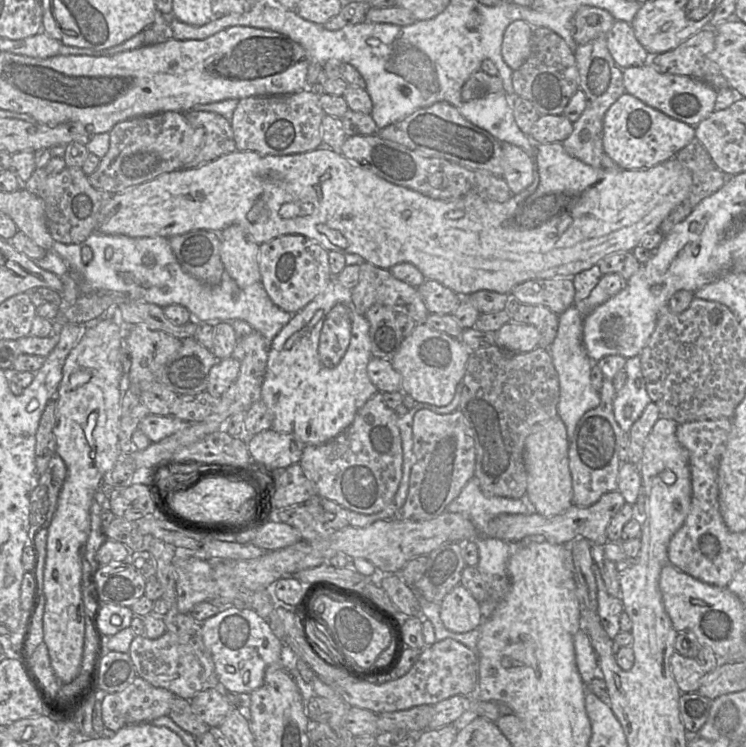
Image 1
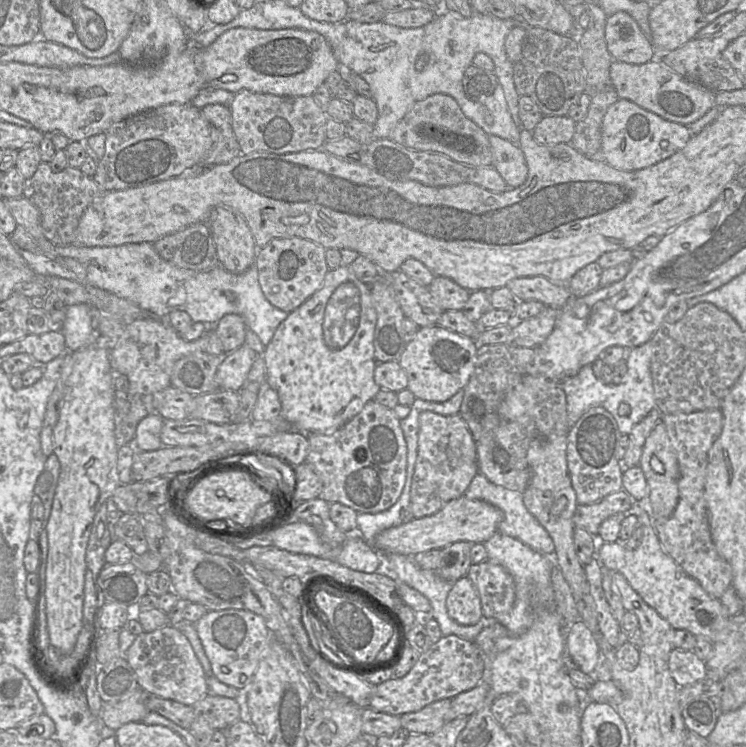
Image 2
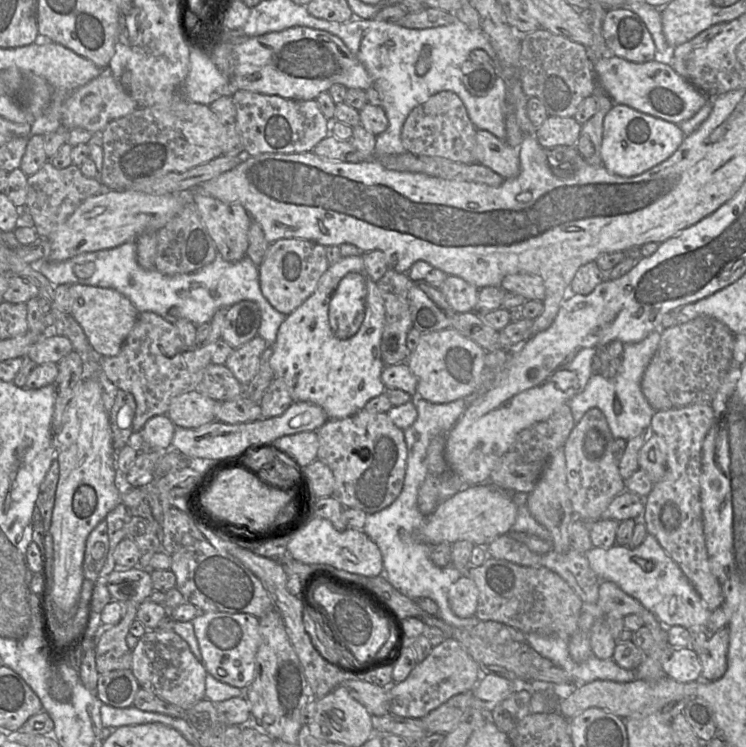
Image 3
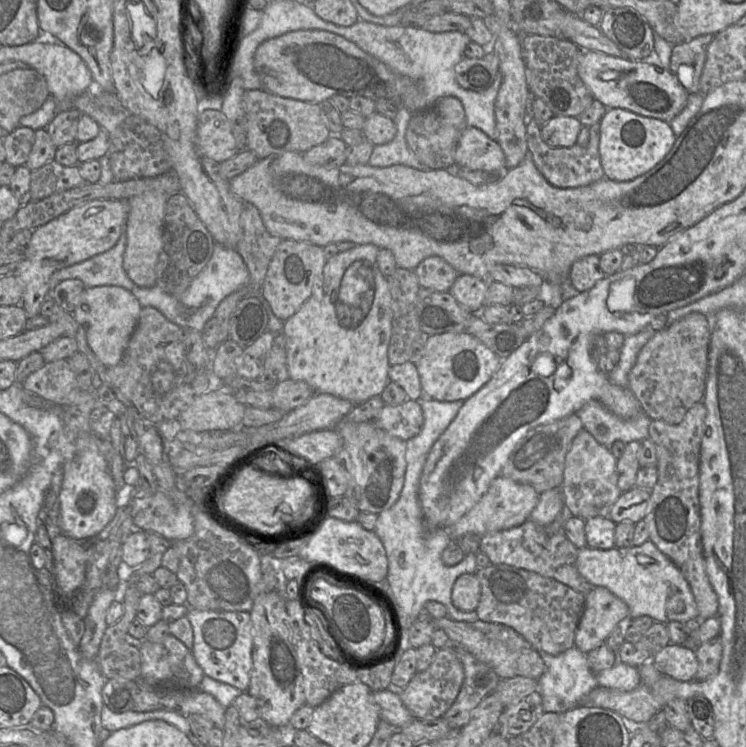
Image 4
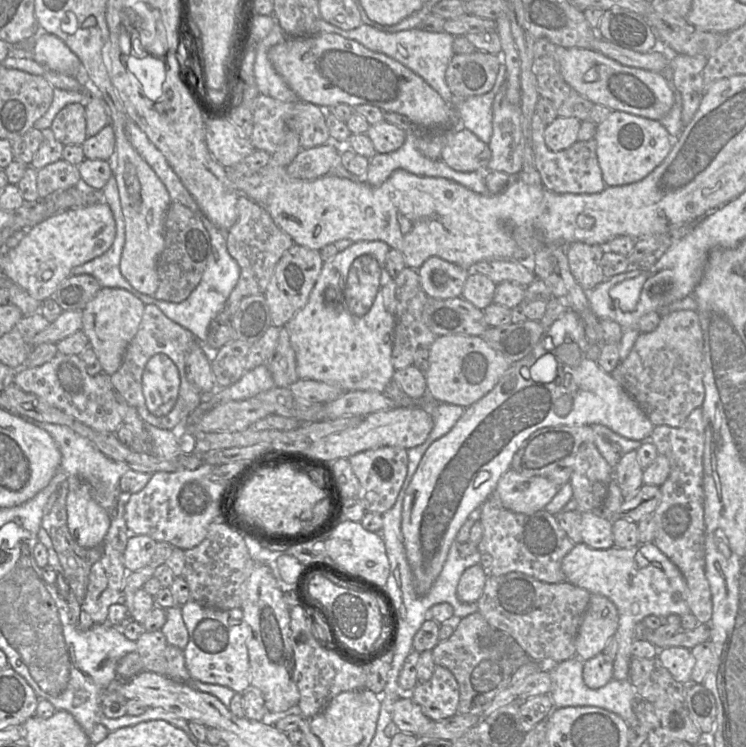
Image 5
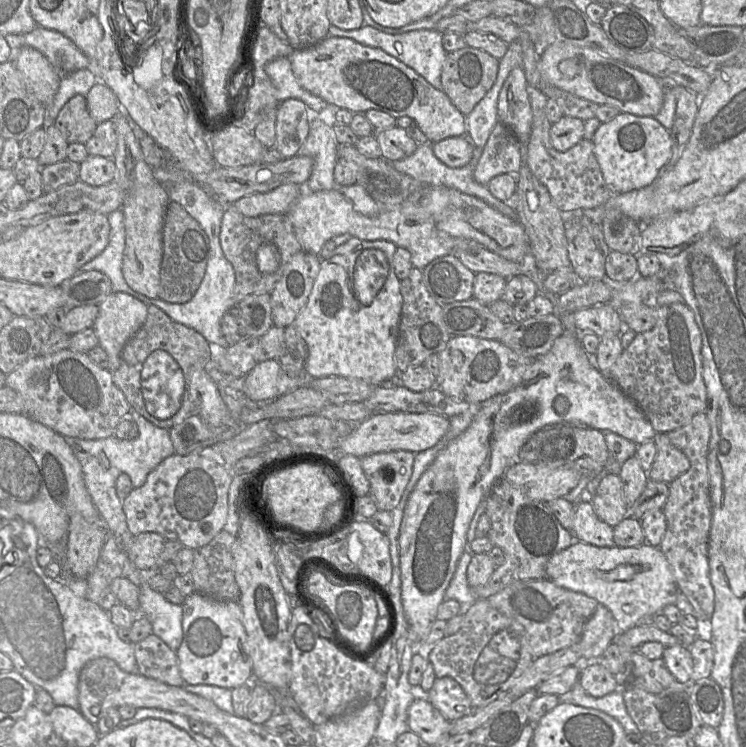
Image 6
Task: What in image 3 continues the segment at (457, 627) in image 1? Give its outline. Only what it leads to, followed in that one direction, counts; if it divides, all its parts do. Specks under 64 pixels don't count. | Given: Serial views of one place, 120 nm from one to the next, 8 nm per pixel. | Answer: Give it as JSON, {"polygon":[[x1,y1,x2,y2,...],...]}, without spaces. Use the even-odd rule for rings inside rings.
{"polygon":[[462,575,448,589,448,604,459,618,475,615,478,606,478,588,467,575]]}

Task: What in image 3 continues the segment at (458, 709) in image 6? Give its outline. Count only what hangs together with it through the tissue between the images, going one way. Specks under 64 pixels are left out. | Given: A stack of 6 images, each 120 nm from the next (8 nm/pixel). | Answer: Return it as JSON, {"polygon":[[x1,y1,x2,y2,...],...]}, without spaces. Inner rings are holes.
{"polygon":[[446,637,439,645,432,647,428,656,415,665,405,680,386,688,389,712,405,718,422,719,451,697,472,691,481,676,479,665,463,646,457,640]]}

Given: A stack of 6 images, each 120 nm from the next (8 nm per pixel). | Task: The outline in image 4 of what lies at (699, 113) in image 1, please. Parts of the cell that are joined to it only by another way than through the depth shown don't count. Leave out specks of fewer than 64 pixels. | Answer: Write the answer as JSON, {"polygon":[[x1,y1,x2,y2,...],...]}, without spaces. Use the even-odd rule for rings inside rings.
{"polygon":[[583,51,578,74,591,91,594,99,606,108,626,109,636,114,670,122,686,106,689,93,678,77,670,70,664,70,644,61,614,57,602,52]]}

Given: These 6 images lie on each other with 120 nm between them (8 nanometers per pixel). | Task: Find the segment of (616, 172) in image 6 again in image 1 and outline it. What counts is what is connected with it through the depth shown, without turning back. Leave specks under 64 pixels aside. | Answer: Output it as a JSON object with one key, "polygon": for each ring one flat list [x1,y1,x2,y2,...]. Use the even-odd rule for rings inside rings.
{"polygon":[[628,93,620,96,604,116,604,152,624,170,649,169,675,158,694,138,695,126,671,118]]}

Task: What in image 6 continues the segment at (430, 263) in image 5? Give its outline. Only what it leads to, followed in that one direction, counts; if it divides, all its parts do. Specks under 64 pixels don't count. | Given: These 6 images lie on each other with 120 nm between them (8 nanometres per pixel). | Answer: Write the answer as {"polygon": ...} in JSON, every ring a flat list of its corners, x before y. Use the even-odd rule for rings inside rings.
{"polygon":[[456,255,436,258,422,273,427,290,440,305,473,298,475,273]]}

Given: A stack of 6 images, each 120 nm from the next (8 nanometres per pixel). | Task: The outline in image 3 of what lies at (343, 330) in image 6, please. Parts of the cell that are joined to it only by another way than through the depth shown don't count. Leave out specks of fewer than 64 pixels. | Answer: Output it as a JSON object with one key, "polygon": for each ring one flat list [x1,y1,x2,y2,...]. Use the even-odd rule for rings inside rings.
{"polygon":[[357,255,357,256,342,257,337,262,329,265,328,269,324,272,324,274,319,279,315,291,297,309,295,309,291,314,286,316,285,320,279,327,275,343,273,344,273,346,268,346,268,347,273,348,273,354,270,358,269,363,274,372,274,377,275,377,275,379,281,379,285,382,294,402,310,402,310,403,316,404,323,408,323,410,326,412,329,419,342,419,342,418,352,416,352,415,356,414,357,412,359,412,360,410,362,410,365,407,366,403,370,399,375,398,376,396,378,396,386,391,386,386,384,385,384,383,381,380,381,373,385,367,385,363,382,360,381,348,380,348,384,324,385,324,384,301,382,299,382,296,380,295,380,292,379,292,379,289,378,289,376,283,370,278,370,276,368,275,368,273,365,269,363,256]]}

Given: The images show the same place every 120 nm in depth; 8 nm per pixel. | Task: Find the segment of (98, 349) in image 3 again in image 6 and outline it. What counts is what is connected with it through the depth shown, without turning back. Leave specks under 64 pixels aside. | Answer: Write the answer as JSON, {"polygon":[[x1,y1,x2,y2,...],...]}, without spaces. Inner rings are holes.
{"polygon":[[122,292,110,293,99,304,99,313,93,325,95,334,108,355,109,370,114,372,121,363,121,353,129,339,146,321,148,306]]}

